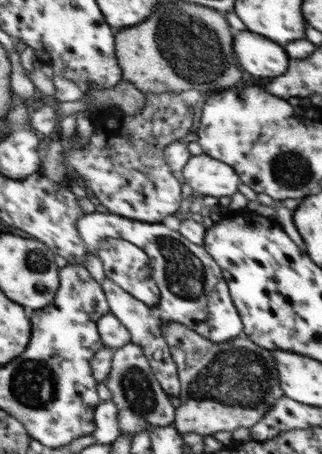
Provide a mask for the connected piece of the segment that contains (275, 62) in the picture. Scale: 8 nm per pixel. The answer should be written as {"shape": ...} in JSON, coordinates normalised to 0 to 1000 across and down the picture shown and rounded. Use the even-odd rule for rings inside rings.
{"shape":[[[742,68],[724,108],[736,108],[736,137],[748,134],[748,152],[786,170],[860,170],[891,152],[885,112],[798,73]]]}

